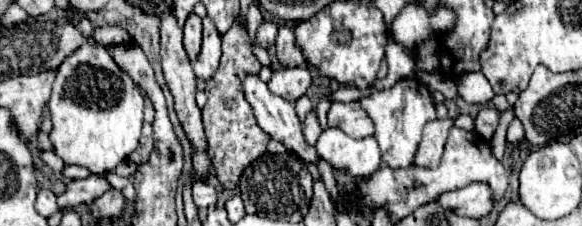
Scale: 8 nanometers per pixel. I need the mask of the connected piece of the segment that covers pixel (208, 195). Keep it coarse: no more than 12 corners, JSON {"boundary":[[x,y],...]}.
{"boundary":[[207,182],[193,184],[197,208],[217,202],[217,192]]}

